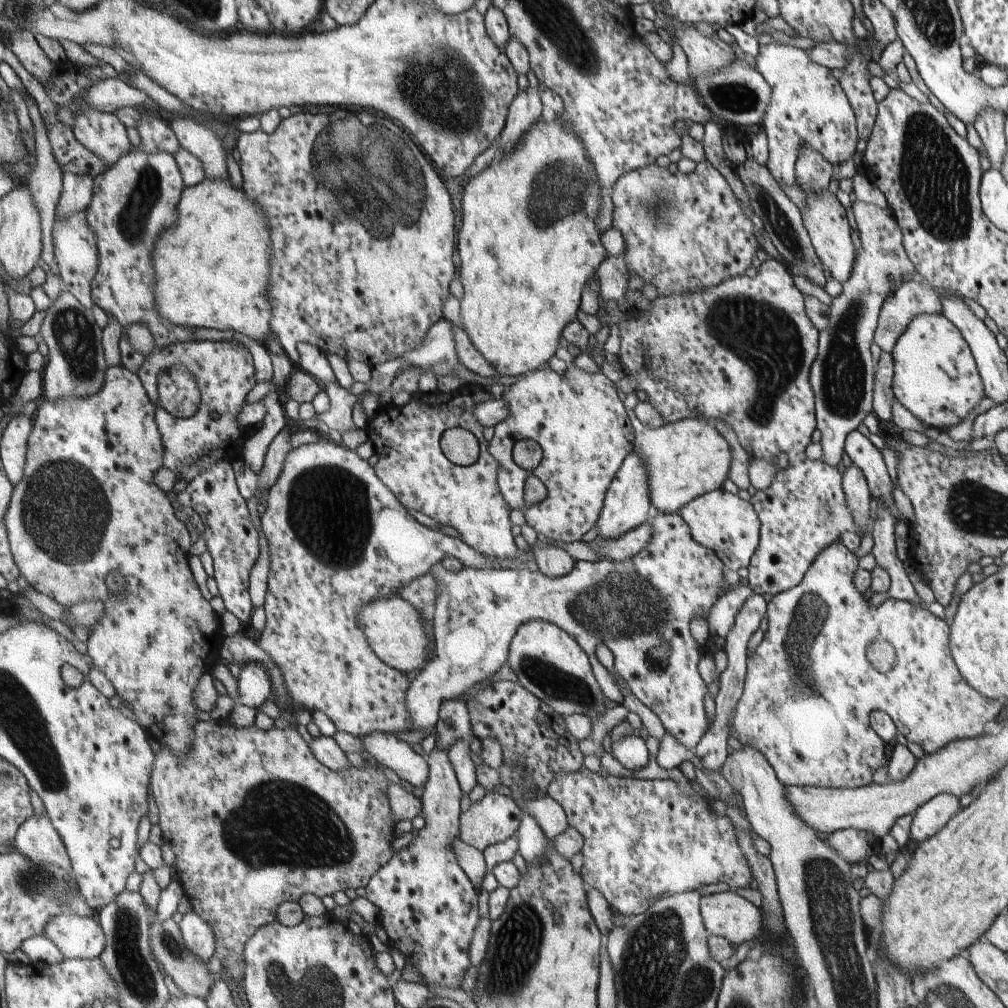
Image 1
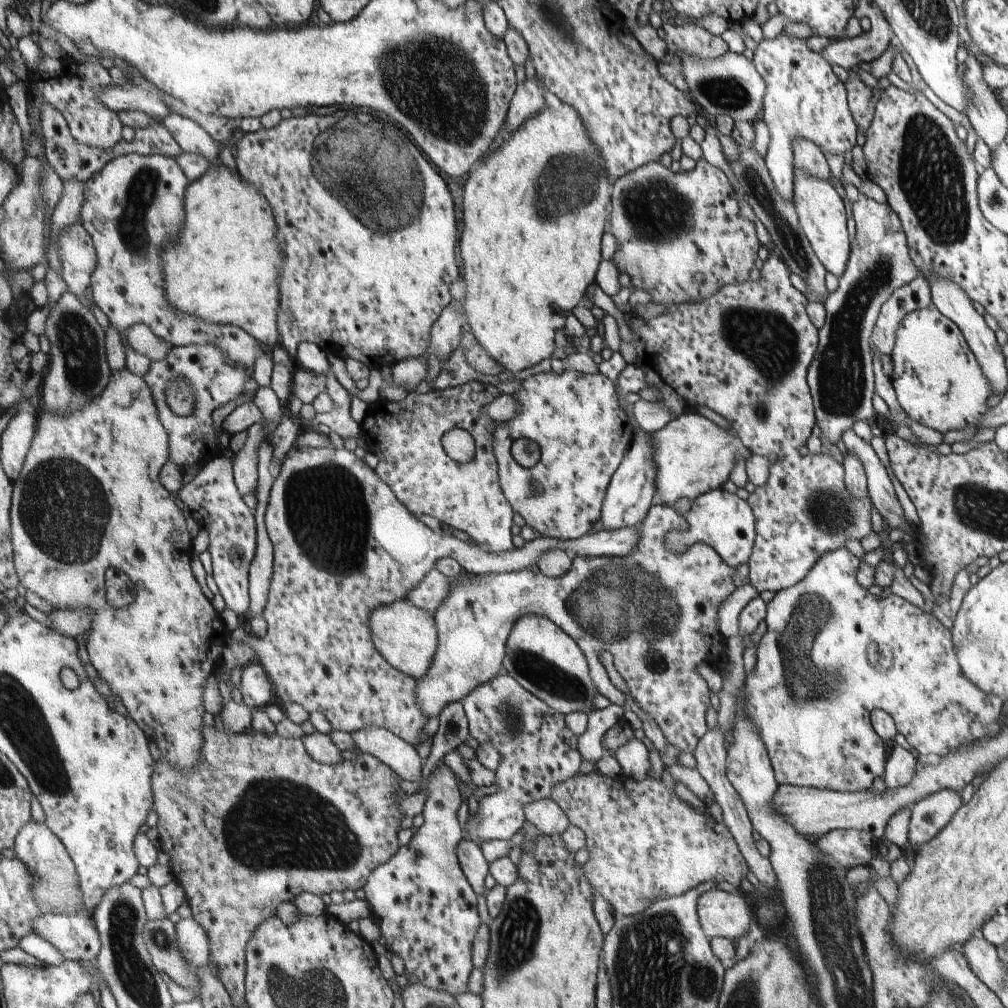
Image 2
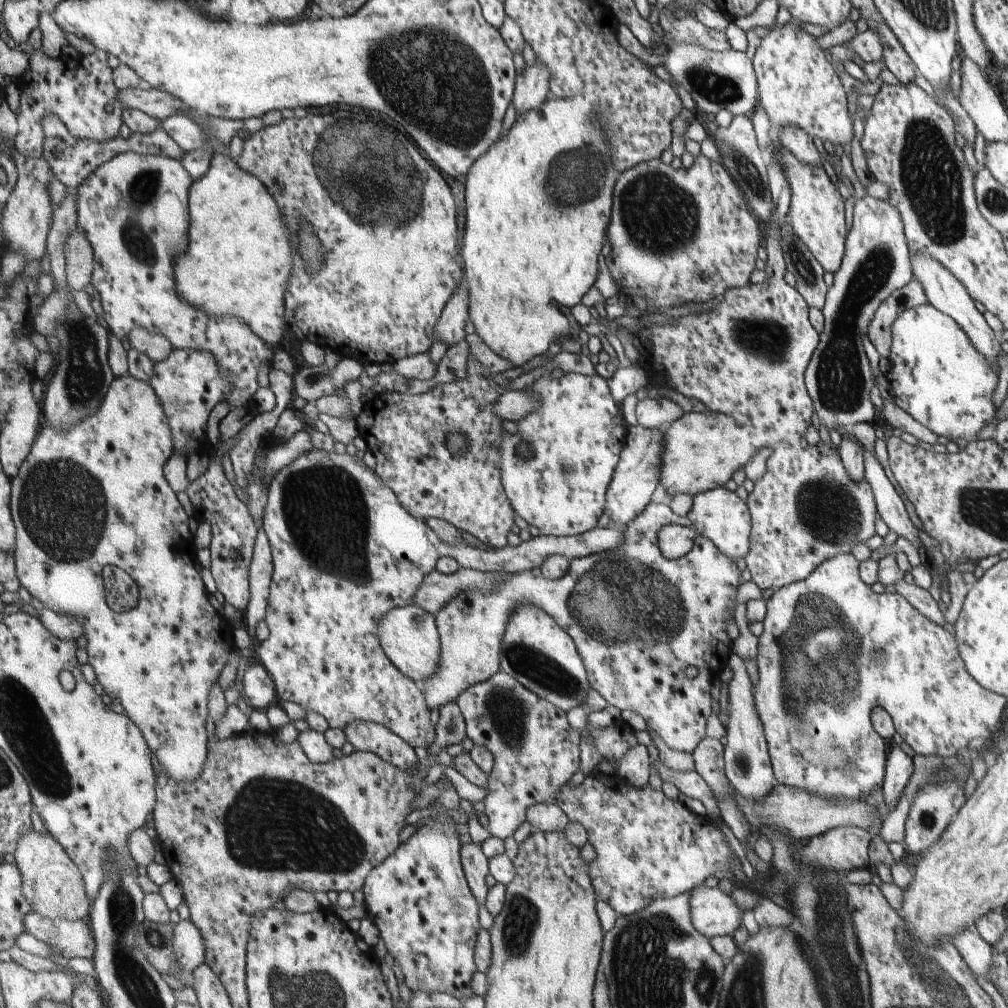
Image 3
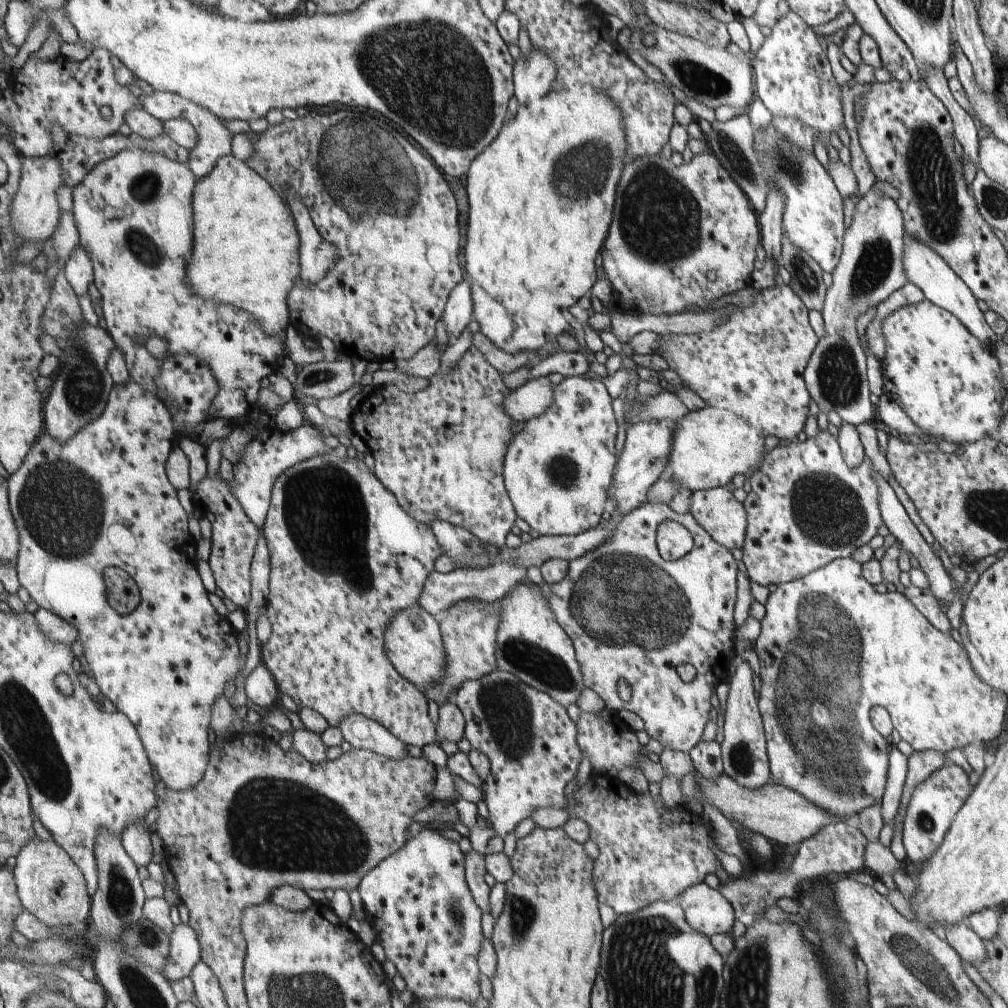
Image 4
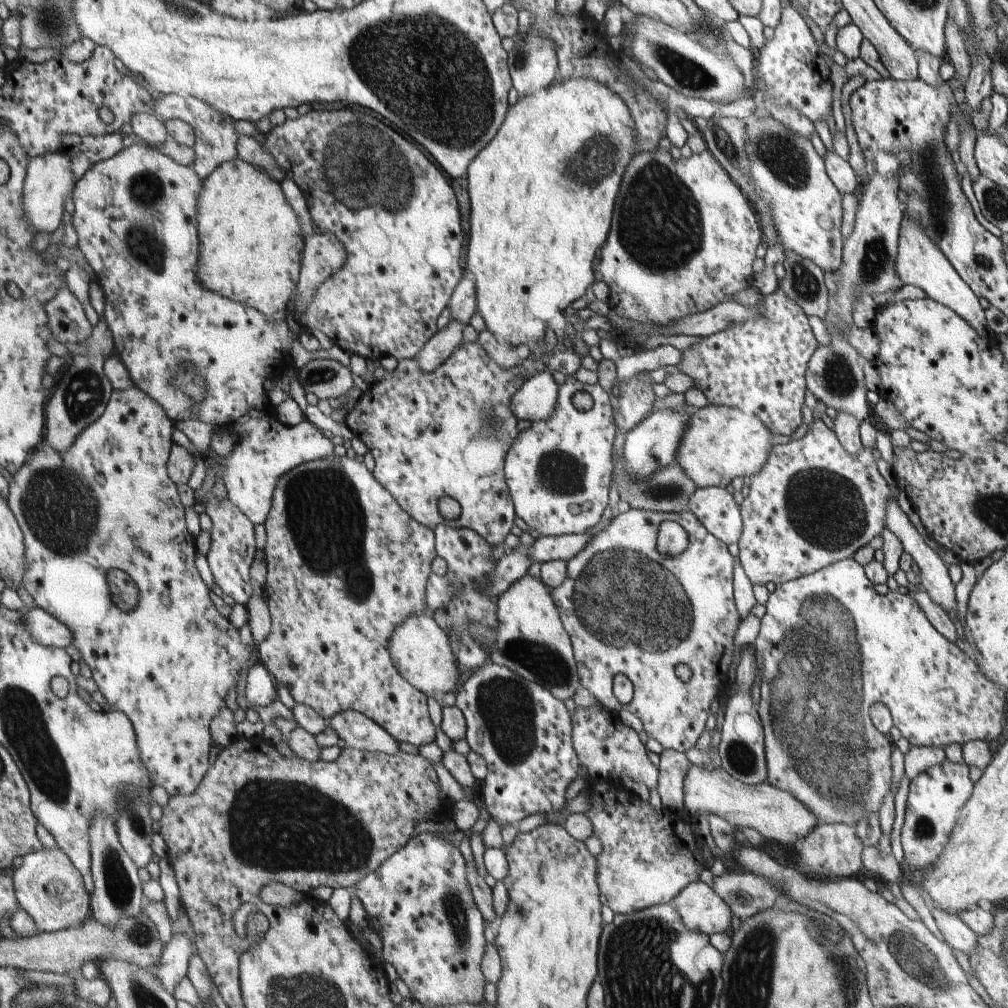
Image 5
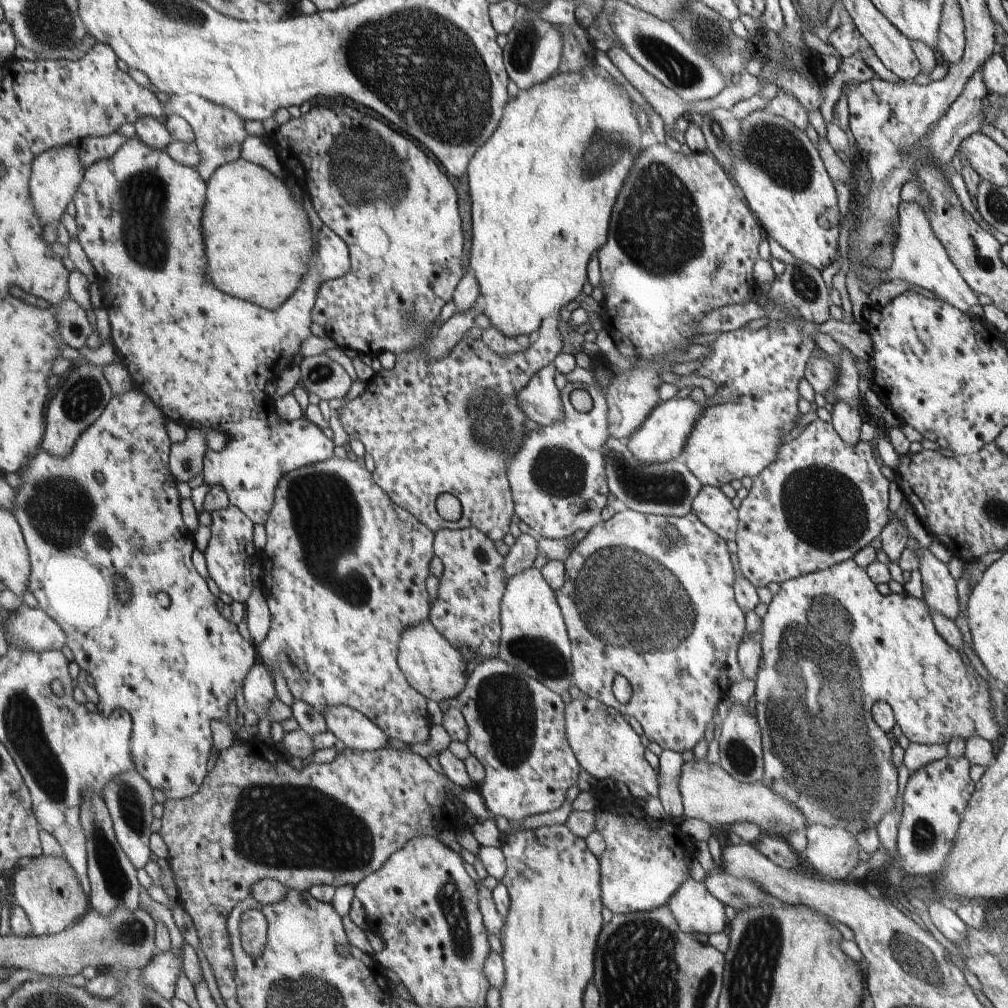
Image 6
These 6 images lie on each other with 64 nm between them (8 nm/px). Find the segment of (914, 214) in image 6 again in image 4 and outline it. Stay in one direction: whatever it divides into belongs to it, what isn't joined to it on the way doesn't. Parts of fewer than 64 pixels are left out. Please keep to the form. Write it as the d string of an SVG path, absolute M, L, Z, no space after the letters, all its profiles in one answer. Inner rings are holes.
M905 236L904 240L904 256L902 256L902 266L906 272L908 283L916 284L922 289L926 299L930 300L932 304L948 310L950 314L954 314L966 328L968 332L972 332L972 336L976 336L984 346L994 347L996 341L996 334L986 319L984 313L978 306L977 298L972 294L972 291L965 282L934 252L930 250L924 242Z

